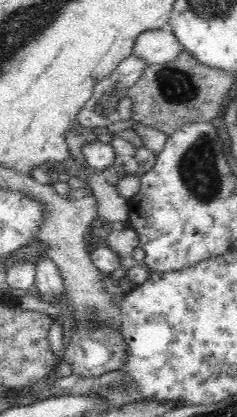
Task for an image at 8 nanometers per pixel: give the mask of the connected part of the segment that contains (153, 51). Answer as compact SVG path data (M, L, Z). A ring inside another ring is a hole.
M166 24L160 29L147 30L139 34L132 48L132 55L144 60L146 66L172 62L184 50L171 26Z

